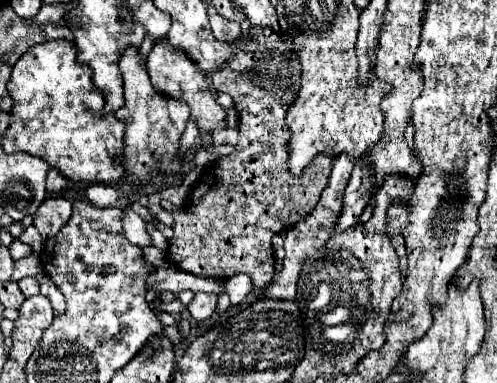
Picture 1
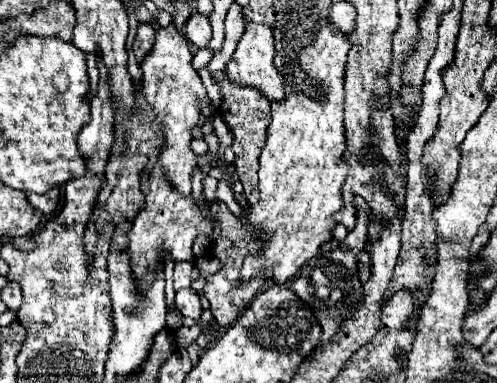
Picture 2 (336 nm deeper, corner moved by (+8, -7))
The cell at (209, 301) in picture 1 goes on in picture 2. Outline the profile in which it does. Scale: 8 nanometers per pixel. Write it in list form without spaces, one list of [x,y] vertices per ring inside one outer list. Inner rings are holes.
[[[182,288],[176,292],[176,308],[184,314],[184,316],[190,316],[194,320],[200,318],[202,314],[202,304],[200,304],[200,298],[196,294],[196,290],[192,288]]]

